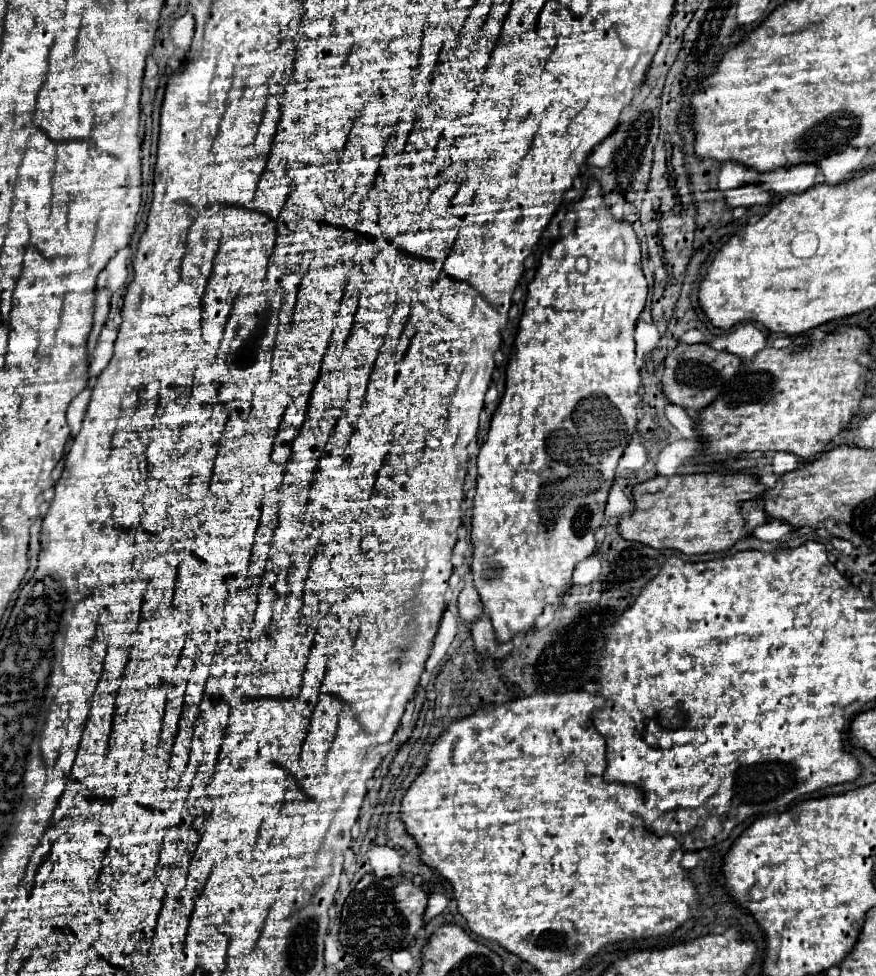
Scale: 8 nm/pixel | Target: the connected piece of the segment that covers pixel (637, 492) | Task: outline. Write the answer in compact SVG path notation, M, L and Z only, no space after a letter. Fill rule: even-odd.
M703 472L655 476L633 486L635 512L619 522L619 534L651 548L675 548L683 554L705 554L729 550L737 540L749 536L747 522L739 516L739 502L761 498L765 486L749 472Z

